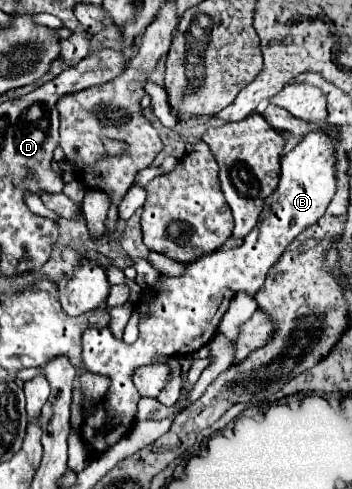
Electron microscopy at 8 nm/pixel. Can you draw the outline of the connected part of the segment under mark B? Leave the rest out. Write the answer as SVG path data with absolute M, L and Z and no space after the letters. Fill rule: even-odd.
M328 127L318 129L308 133L282 157L282 177L278 189L266 199L260 223L244 237L240 247L228 251L218 249L196 259L194 263L188 263L186 275L182 277L162 277L162 283L152 289L152 303L140 303L140 335L134 345L118 341L108 327L88 329L82 335L82 359L86 369L112 379L106 399L96 405L96 413L82 425L82 443L90 453L100 455L112 447L108 443L108 433L114 427L114 443L118 443L118 439L122 439L122 435L134 425L136 405L140 401L140 395L132 383L136 367L152 363L156 355L182 357L206 345L214 337L232 297L240 291L254 295L262 287L268 269L284 255L286 247L306 227L318 223L336 191L336 141L336 133L328 131Z

